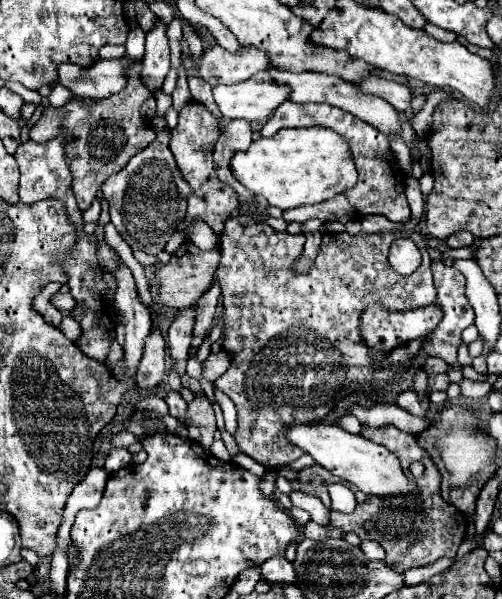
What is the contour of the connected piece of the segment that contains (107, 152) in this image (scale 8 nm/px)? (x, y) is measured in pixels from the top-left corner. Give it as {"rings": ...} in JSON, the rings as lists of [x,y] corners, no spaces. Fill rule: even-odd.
{"rings":[[[140,61],[132,65],[128,71],[126,87],[108,99],[94,99],[92,103],[84,103],[84,99],[72,97],[64,107],[54,109],[52,105],[48,105],[42,117],[38,119],[38,123],[30,129],[30,139],[38,143],[44,143],[56,137],[60,125],[64,125],[68,133],[72,135],[72,139],[68,141],[68,149],[66,149],[66,161],[74,177],[72,189],[76,193],[78,207],[82,211],[90,207],[90,203],[96,199],[100,185],[112,173],[120,171],[138,151],[142,151],[156,139],[156,131],[140,115],[140,107],[144,105],[146,99],[152,97],[150,89],[144,85],[140,77],[140,69],[142,69]]]}

